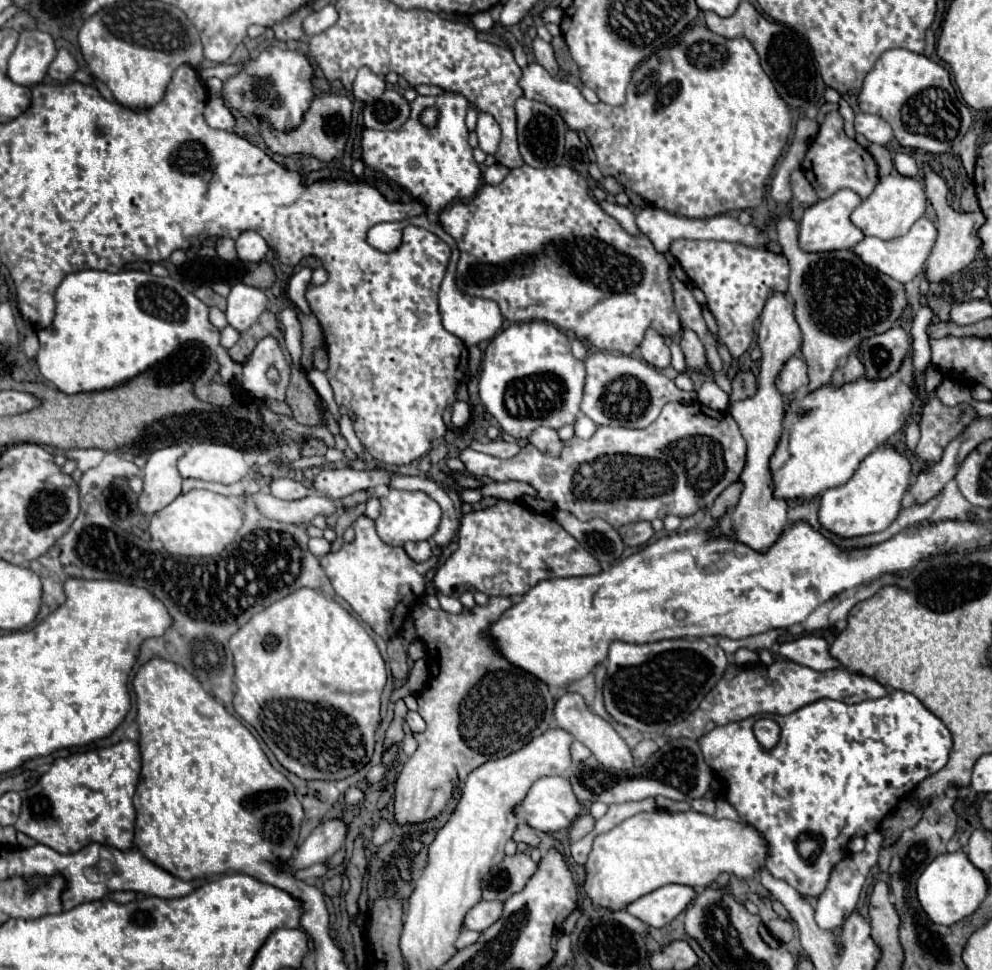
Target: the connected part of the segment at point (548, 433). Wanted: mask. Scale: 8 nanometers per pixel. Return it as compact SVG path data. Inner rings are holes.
M537 429L531 437L529 443L533 443L537 449L541 449L543 453L559 453L563 441L559 439L555 429Z

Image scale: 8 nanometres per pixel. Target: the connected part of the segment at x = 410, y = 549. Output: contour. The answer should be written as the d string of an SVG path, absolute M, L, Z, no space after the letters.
M427 541L409 543L409 545L403 545L403 549L415 563L423 563L423 561L427 561L431 557L431 545Z

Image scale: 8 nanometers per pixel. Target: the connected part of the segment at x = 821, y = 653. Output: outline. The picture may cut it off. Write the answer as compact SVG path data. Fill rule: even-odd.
M805 635L795 641L779 645L777 653L793 663L811 667L815 671L825 671L825 669L835 669L839 667L839 661L829 657L829 645L825 639L815 637L815 635Z

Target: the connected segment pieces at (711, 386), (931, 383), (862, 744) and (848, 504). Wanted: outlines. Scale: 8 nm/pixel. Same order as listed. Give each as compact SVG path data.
M705 381L697 391L697 399L715 411L725 411L729 405L729 395L721 391L715 381Z
M933 365L927 367L927 373L925 373L925 389L927 391L935 391L935 387L941 383L941 371Z
M891 691L887 693L885 697L881 699L873 699L873 701L863 701L863 703L855 703L855 705L845 705L841 701L833 701L833 699L821 699L821 701L815 701L815 703L809 703L801 709L797 709L795 713L791 715L769 715L773 721L777 721L777 725L781 727L781 737L777 741L777 745L773 749L763 749L759 745L759 741L755 741L755 735L753 735L753 723L755 723L755 717L749 717L749 719L743 719L739 723L729 723L729 725L723 725L723 727L715 727L711 729L707 735L703 735L697 743L703 751L703 757L705 757L705 763L719 775L725 779L727 783L727 801L737 809L739 817L743 823L755 827L759 831L759 835L765 839L767 843L767 859L765 859L765 867L777 877L777 879L783 879L787 881L789 885L793 885L801 895L805 897L819 897L823 891L825 891L825 885L829 881L829 873L833 869L833 865L837 865L837 861L841 861L841 857L845 857L849 851L847 851L847 843L851 837L865 837L869 835L871 831L875 831L881 823L881 819L891 813L897 803L907 795L911 793L917 783L921 783L925 777L937 773L939 769L945 767L947 759L949 759L949 749L953 745L951 741L951 733L949 729L943 725L941 719L937 719L931 711L927 711L921 701L911 695L911 693L905 693L905 691Z
M885 445L867 455L855 475L841 487L827 489L821 495L819 521L825 529L841 537L859 537L887 529L901 511L901 501L911 485L911 463L893 445Z

